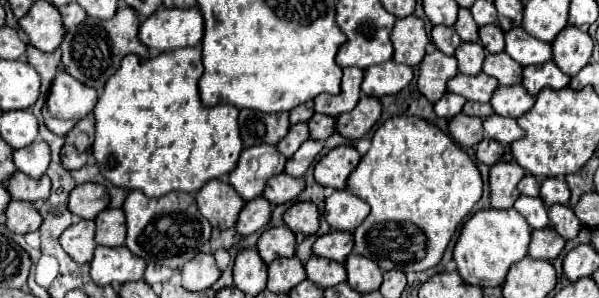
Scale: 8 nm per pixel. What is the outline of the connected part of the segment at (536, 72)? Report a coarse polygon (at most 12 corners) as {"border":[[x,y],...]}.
{"border":[[554,62],[524,68],[524,88],[566,88],[570,76]]}

